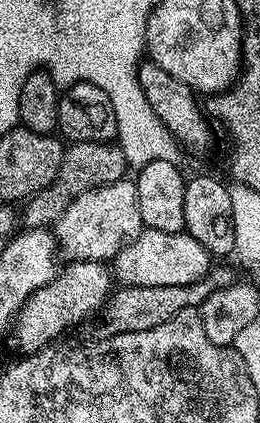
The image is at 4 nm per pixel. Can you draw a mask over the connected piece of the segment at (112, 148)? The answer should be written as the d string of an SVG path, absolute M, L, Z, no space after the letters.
M113 142L70 143L66 147L64 161L60 161L60 173L56 173L52 185L48 185L42 191L30 196L25 204L25 207L27 206L26 215L24 211L25 226L30 229L46 229L57 224L58 218L65 213L73 199L97 187L114 183L123 178L127 171L126 154L122 152L121 146L115 145Z

